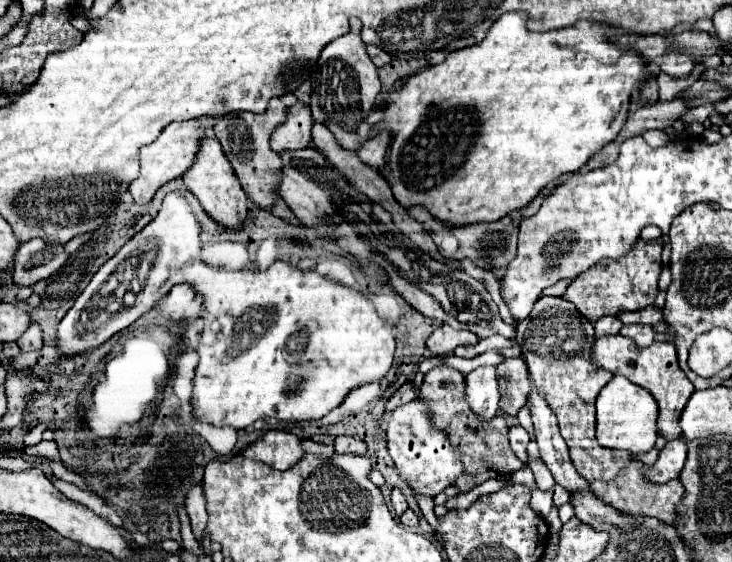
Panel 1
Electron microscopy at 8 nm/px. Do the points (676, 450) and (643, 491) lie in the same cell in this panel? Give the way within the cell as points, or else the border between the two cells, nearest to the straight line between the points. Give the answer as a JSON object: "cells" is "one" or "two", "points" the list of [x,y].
{"cells":"two","points":[[649,466],[649,470],[645,473],[647,481],[663,484],[669,482],[670,480],[680,477]]}

